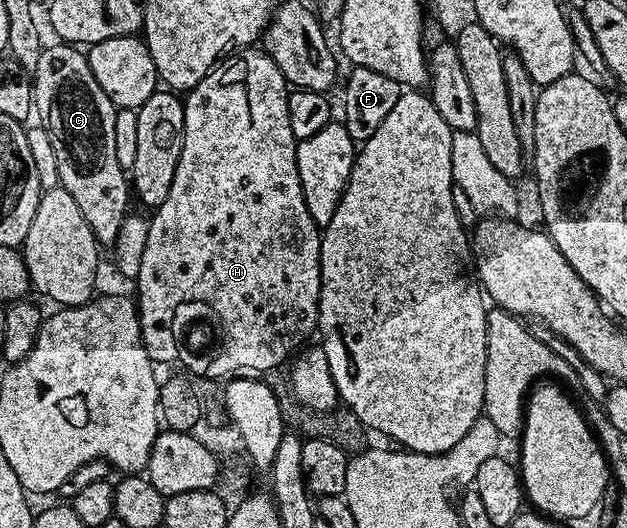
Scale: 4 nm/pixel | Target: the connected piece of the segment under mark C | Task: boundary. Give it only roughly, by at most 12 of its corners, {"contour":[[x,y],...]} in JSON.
{"contour":[[45,45],[34,110],[60,185],[111,247],[130,214],[118,108],[87,53]]}

